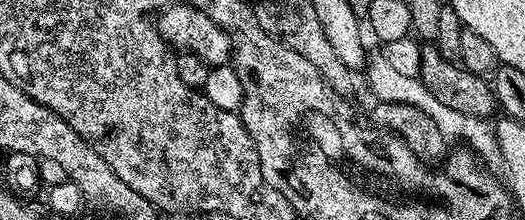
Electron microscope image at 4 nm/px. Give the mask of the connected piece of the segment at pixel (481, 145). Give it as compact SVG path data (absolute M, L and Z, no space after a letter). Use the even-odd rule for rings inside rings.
M370 53L365 66L367 84L377 102L390 102L391 104L411 104L411 108L419 108L423 116L431 116L431 121L439 127L439 132L449 144L464 144L472 150L474 155L497 154L497 140L488 121L475 116L463 116L463 112L455 112L441 103L432 92L421 83L420 77L412 78L398 72L394 66L387 64L387 60L378 53ZM457 142L457 143L453 143Z

